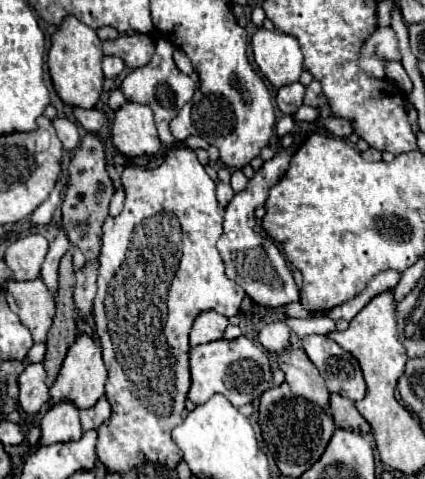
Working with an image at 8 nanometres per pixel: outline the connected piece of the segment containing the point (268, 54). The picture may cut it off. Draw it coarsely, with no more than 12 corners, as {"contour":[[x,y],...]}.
{"contour":[[258,29],[256,67],[276,89],[304,71],[292,35]]}

